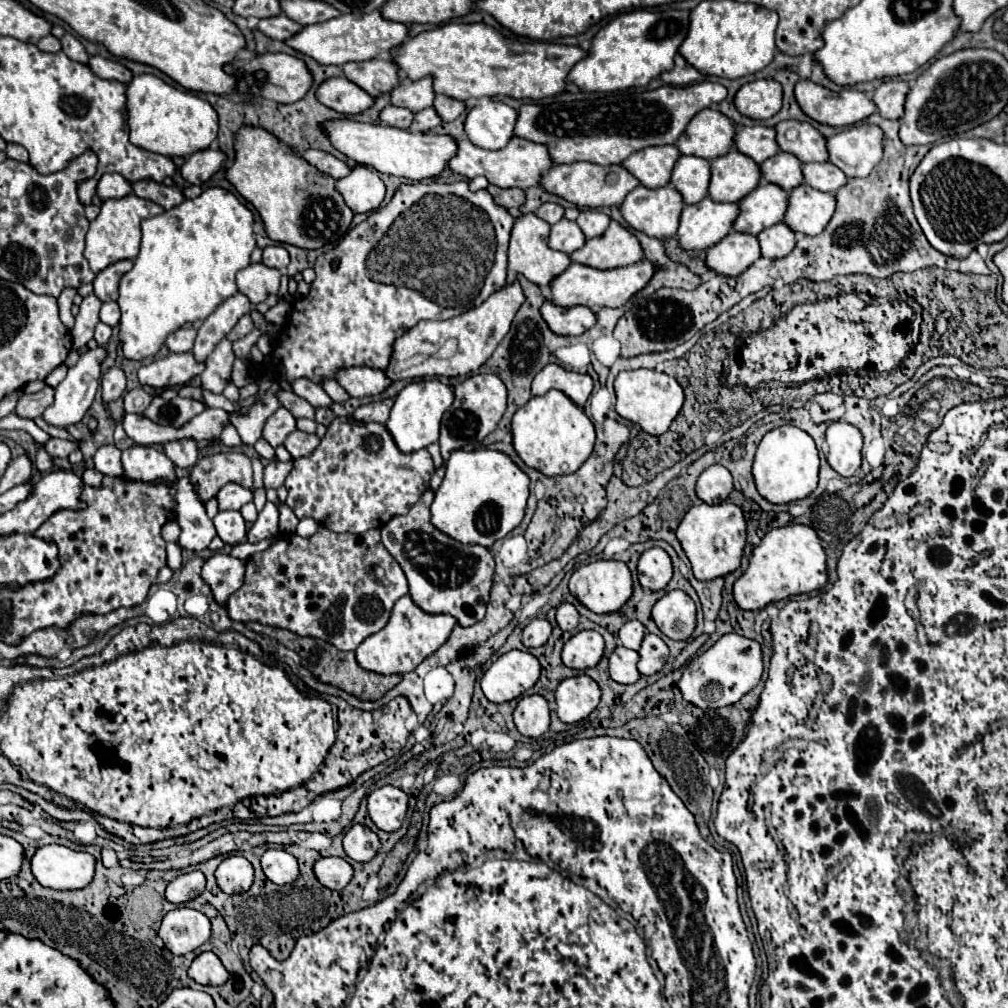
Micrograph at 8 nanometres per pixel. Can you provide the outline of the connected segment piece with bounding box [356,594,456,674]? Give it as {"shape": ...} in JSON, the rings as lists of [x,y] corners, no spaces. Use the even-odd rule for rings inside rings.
{"shape":[[[406,594],[394,604],[388,624],[380,632],[366,638],[356,648],[358,664],[362,668],[378,672],[378,674],[406,674],[406,672],[414,670],[432,652],[436,652],[448,640],[454,626],[456,626],[454,616],[450,616],[450,614],[428,614],[428,612],[420,610],[412,602],[412,598]]]}

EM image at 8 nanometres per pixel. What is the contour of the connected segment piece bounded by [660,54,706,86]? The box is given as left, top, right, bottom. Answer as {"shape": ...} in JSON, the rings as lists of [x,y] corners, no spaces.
{"shape":[[[676,54],[674,58],[674,68],[666,74],[660,76],[666,84],[672,84],[672,86],[688,86],[688,84],[694,84],[694,82],[702,82],[706,76],[702,72],[698,72],[694,66],[690,66],[682,54]]]}

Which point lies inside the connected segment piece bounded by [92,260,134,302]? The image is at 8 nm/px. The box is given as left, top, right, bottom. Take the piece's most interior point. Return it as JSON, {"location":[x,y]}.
{"location":[106,284]}

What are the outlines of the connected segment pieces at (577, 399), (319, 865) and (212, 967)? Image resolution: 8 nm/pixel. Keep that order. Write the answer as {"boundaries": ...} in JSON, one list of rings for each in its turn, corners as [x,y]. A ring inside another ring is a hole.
{"boundaries":[[[[548,364],[536,374],[536,378],[532,382],[532,394],[542,396],[552,388],[562,390],[574,404],[584,406],[594,388],[594,382],[588,374],[578,374],[578,372],[566,370],[560,364]]],[[[320,858],[314,864],[318,882],[330,890],[342,890],[352,880],[352,866],[344,858]]],[[[214,952],[198,954],[188,968],[188,976],[198,984],[208,984],[208,986],[220,986],[228,980],[228,972]]]]}

